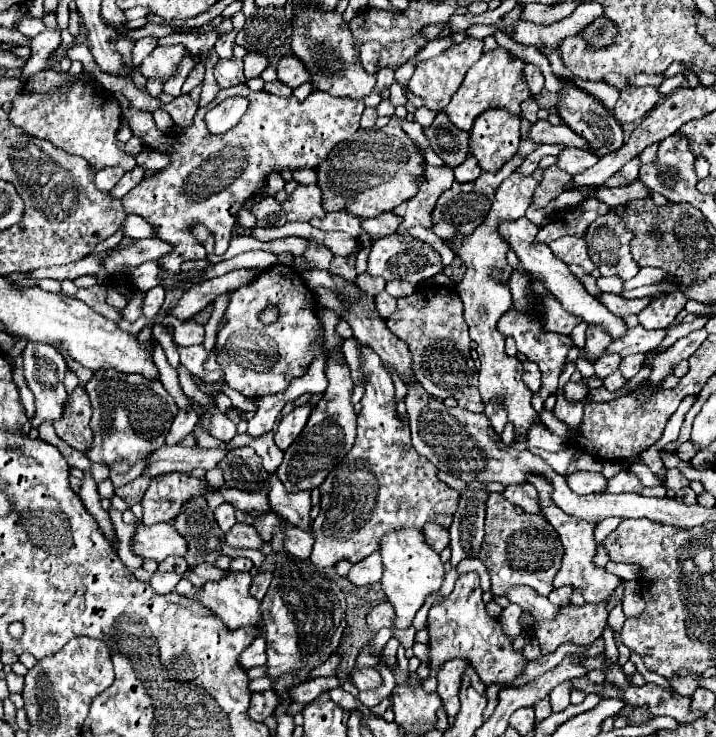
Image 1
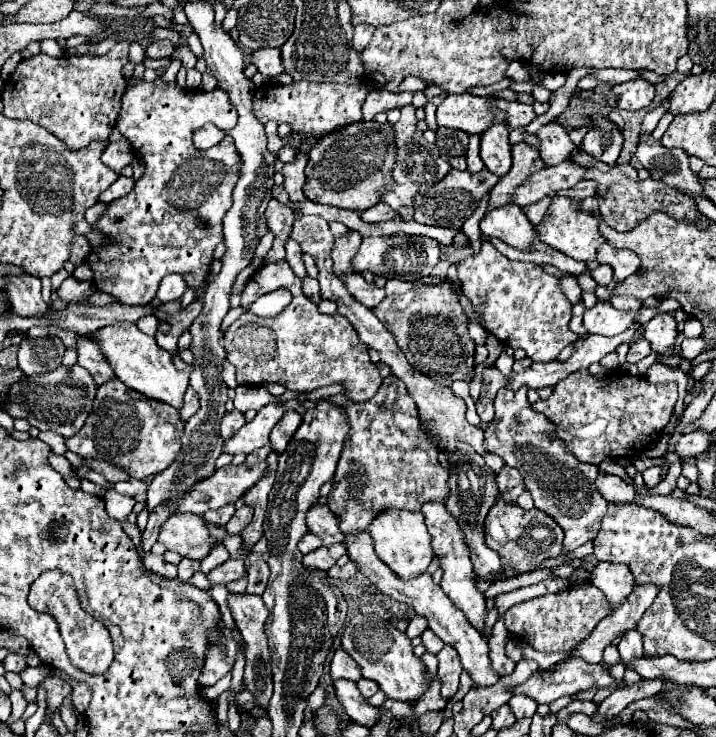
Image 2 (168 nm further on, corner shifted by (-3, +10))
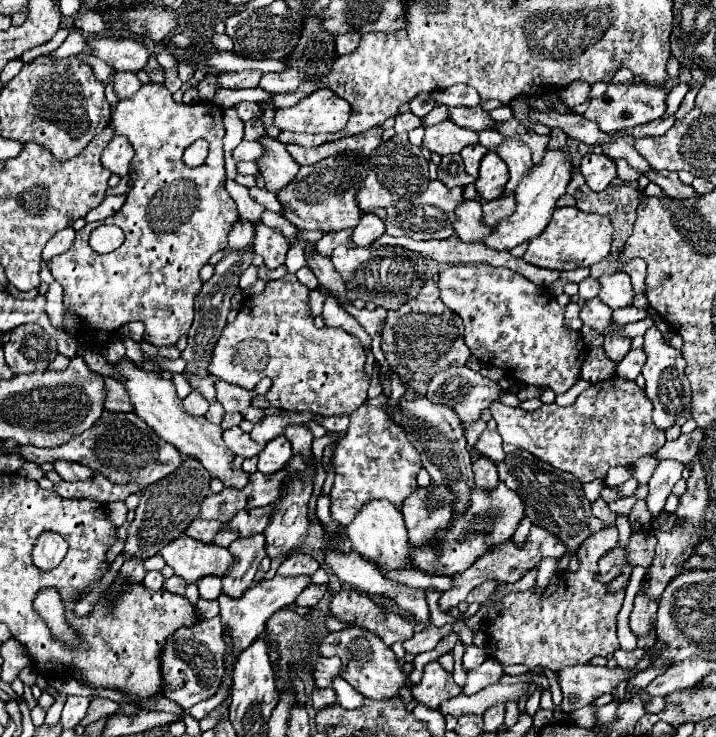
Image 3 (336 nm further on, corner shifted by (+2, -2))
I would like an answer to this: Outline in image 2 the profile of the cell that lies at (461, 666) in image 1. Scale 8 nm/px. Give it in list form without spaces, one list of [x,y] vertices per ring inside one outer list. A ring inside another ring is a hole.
[[[448,644],[438,652],[438,678],[442,682],[440,694],[444,698],[450,698],[458,692],[458,678],[462,674],[462,664],[460,658],[456,656],[456,650],[450,648]]]

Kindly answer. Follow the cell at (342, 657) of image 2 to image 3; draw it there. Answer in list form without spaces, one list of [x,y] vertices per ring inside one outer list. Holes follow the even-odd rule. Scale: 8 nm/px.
[[[317,658],[313,664],[313,678],[317,688],[331,688],[333,678],[339,676],[339,660],[337,658]]]

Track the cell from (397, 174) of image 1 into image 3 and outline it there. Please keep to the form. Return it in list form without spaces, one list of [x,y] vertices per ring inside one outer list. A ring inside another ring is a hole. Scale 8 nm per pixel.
[[[357,154],[329,156],[313,166],[301,166],[295,180],[283,188],[277,198],[285,208],[285,218],[301,230],[347,230],[355,228],[361,218],[361,210],[357,206],[357,188],[367,174],[369,158],[361,158]]]

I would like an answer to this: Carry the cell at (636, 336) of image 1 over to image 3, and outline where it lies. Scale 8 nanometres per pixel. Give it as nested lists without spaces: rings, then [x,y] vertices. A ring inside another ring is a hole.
[[[455,366],[455,368],[447,368],[431,378],[427,398],[435,404],[443,404],[443,406],[451,408],[453,412],[457,412],[457,416],[459,416],[459,420],[463,420],[463,424],[473,424],[481,418],[483,410],[487,410],[491,406],[491,402],[497,402],[501,398],[501,394],[507,394],[507,392],[495,380],[485,378],[467,366],[463,366],[463,368]]]

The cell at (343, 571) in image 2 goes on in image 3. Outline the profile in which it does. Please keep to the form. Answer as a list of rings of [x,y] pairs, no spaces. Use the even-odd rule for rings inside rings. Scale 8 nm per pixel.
[[[311,584],[307,586],[295,600],[297,606],[317,606],[317,602],[323,598],[323,594],[329,590],[325,584]]]

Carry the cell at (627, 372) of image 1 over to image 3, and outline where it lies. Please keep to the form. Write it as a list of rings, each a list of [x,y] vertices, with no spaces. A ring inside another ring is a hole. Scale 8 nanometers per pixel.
[[[643,348],[629,350],[627,356],[617,364],[617,376],[623,376],[625,380],[635,380],[641,374],[643,362],[645,362]]]

